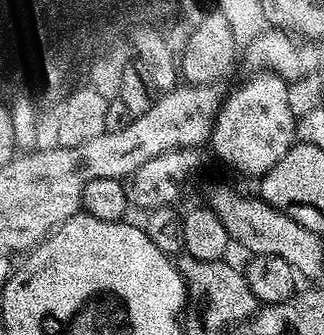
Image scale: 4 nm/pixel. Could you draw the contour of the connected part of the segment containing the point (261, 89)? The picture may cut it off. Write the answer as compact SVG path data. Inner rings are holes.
M256 70L251 73L249 80L244 80L232 93L225 95L220 101L220 109L216 114L216 121L212 124L210 148L216 151L217 156L229 164L236 172L244 176L259 178L266 175L271 168L278 166L282 158L291 150L296 139L297 113L292 112L292 100L288 97L289 81L283 80L277 72Z

